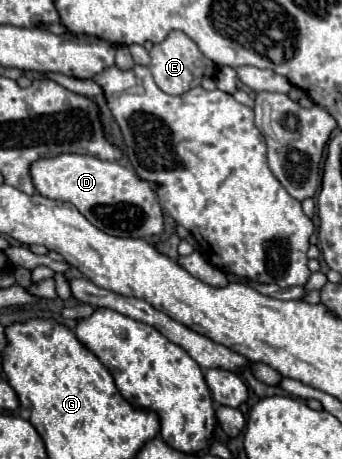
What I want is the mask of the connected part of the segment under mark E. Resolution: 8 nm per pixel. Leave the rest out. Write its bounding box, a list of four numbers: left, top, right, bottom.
[150,31,218,95]

